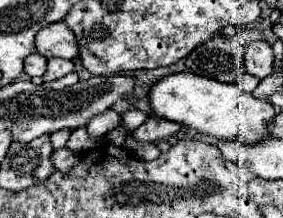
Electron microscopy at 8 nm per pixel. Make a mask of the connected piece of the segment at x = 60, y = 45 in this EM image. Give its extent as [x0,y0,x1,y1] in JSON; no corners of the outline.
[34,22,78,58]

